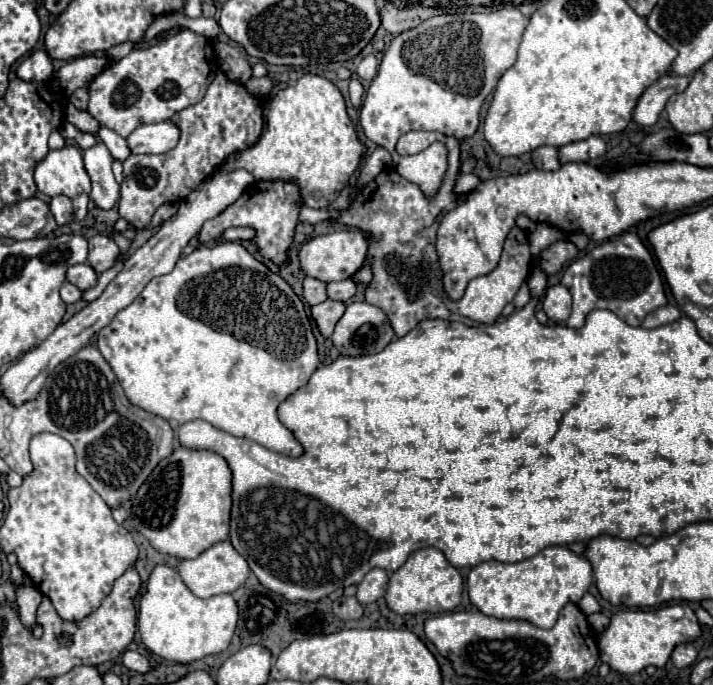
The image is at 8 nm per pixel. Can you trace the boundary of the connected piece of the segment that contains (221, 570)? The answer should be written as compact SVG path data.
M221 541L213 547L209 547L207 551L203 551L197 559L181 561L179 573L181 573L185 585L191 589L193 595L213 597L213 595L219 595L219 593L233 593L235 589L239 589L247 581L251 571L249 571L247 561L233 549L233 545L229 541Z

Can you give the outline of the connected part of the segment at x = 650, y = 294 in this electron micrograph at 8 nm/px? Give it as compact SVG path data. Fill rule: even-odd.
M623 233L617 239L603 241L593 247L587 255L575 259L563 273L561 285L565 285L573 295L573 311L565 321L567 327L579 329L585 323L585 317L593 309L609 309L625 323L637 327L647 313L665 305L665 291L661 275L655 267L655 261L649 249L641 243L635 233Z

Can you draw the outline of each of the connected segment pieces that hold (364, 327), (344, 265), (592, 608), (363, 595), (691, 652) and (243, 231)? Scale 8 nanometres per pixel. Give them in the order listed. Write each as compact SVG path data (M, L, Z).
M367 301L349 303L331 335L341 355L361 357L379 353L395 337L387 315Z
M341 229L305 241L303 247L299 249L299 263L305 275L329 283L349 279L365 263L365 255L367 255L365 235L359 229Z
M585 593L577 605L579 605L579 609L585 615L591 615L591 613L597 613L599 611L599 603L597 603L597 599L591 593Z
M371 569L365 579L357 585L357 599L363 605L375 603L379 597L385 595L389 583L389 575L383 569Z
M681 643L671 653L671 661L675 667L689 667L697 661L697 649L693 647L693 643Z
M233 227L221 235L221 239L225 239L225 241L251 241L253 237L255 237L253 227Z

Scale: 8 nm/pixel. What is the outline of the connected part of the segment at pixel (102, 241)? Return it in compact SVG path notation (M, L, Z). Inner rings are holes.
M95 235L89 239L89 257L87 263L97 271L103 273L107 271L119 257L119 247L115 245L113 239L105 235Z

